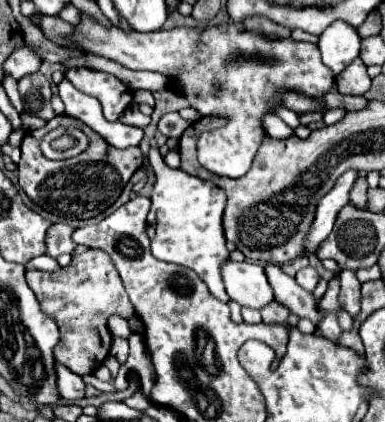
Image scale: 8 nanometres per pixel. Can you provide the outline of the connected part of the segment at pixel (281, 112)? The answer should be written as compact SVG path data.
M280 105L280 107L276 107L276 109L274 109L274 113L276 113L276 115L278 115L286 125L290 125L292 129L296 129L296 127L300 125L298 115L296 115L294 111L290 111L290 109L286 109L286 107L282 107L282 105Z

